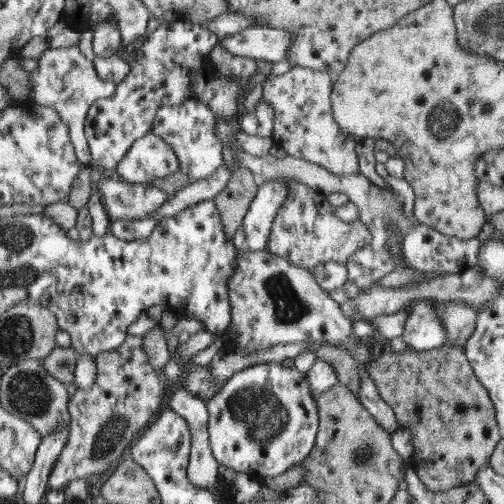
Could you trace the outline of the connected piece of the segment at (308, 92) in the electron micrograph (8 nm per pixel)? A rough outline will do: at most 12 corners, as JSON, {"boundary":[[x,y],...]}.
{"boundary":[[327,73],[269,74],[274,144],[342,178],[355,135],[334,120]]}

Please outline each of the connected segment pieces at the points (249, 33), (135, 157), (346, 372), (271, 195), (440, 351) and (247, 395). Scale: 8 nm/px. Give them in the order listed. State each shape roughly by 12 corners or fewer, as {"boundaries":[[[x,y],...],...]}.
{"boundaries":[[[264,26],[219,39],[234,56],[288,58],[292,34]],[[156,133],[135,140],[116,172],[151,183],[180,168]],[[321,344],[316,358],[332,365],[358,397],[360,362],[346,349]],[[260,181],[241,225],[244,248],[268,250],[288,188]],[[462,346],[367,368],[422,485],[473,483],[502,439]],[[282,363],[205,403],[218,466],[262,483],[315,448],[318,404]]]}

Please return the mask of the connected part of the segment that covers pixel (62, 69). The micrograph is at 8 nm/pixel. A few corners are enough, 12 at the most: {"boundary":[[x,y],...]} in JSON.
{"boundary":[[78,45],[52,48],[29,73],[28,101],[55,109],[82,165],[91,104],[116,91]]}

